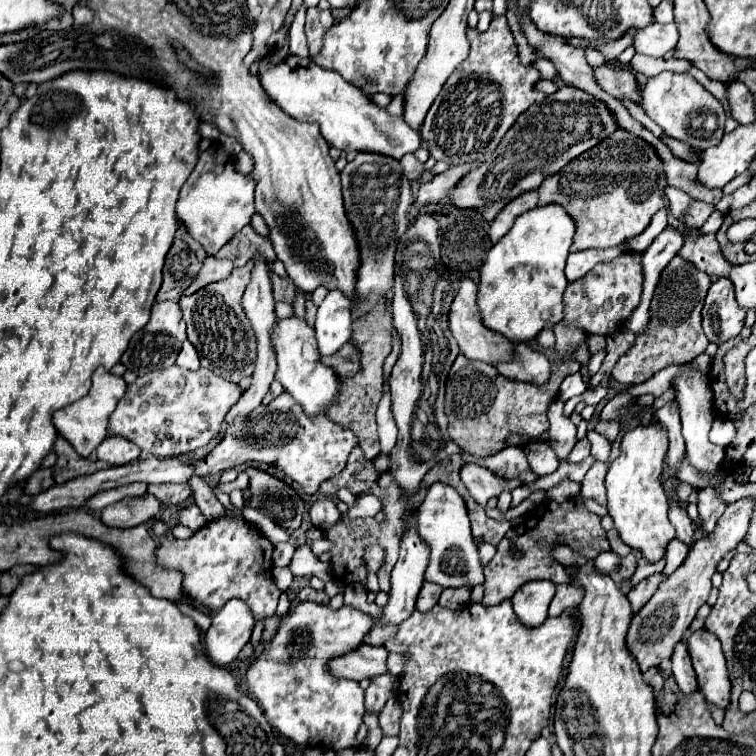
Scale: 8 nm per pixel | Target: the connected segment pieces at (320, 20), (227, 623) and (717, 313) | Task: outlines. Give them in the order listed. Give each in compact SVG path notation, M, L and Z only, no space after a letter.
M308 8L308 12L306 12L306 36L308 36L310 56L320 54L324 34L332 26L332 22L334 22L334 18L330 12L320 12L318 8Z
M228 600L224 608L212 616L212 626L204 634L204 648L210 662L216 666L228 666L232 660L236 660L242 646L250 640L252 628L254 628L254 618L250 608L242 600Z
M718 278L712 282L702 310L704 334L710 342L722 344L740 334L744 328L746 310L738 306L728 278Z

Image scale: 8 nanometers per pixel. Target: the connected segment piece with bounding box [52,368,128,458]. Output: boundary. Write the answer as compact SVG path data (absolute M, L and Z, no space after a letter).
M98 368L92 376L92 388L90 388L88 396L84 396L78 402L54 412L54 418L52 418L54 426L58 428L60 436L64 436L76 448L76 452L80 456L86 458L108 436L108 418L114 412L120 398L124 398L126 388L128 388L128 384L124 382L122 376L114 376L108 370Z

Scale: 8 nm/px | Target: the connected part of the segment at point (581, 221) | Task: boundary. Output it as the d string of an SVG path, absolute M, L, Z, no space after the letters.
M616 130L598 146L568 162L560 172L544 178L538 188L538 204L544 206L558 202L576 220L572 252L586 248L608 248L618 246L626 238L638 236L648 228L652 216L666 206L666 186L666 174L654 146L634 134L628 134L626 130Z

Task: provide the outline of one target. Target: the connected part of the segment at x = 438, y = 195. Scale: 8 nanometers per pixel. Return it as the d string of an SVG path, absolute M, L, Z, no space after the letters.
M470 162L464 166L452 166L442 174L436 174L430 182L422 184L418 190L418 198L416 198L416 206L410 212L410 218L416 218L416 212L420 210L418 206L426 206L426 204L436 204L442 198L448 198L448 194L452 192L452 186L456 186L456 182L460 182L460 178L464 178L464 174L468 174L468 170L472 170L472 166L478 166L480 162Z

